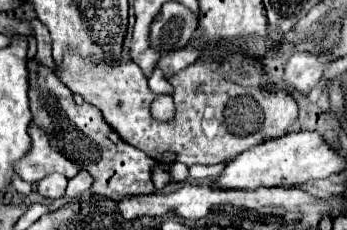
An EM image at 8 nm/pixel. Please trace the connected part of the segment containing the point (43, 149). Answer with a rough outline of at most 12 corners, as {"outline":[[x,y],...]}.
{"outline":[[29,126],[33,146],[17,174],[37,184],[53,172],[73,178],[71,160],[51,150],[47,134]]}

